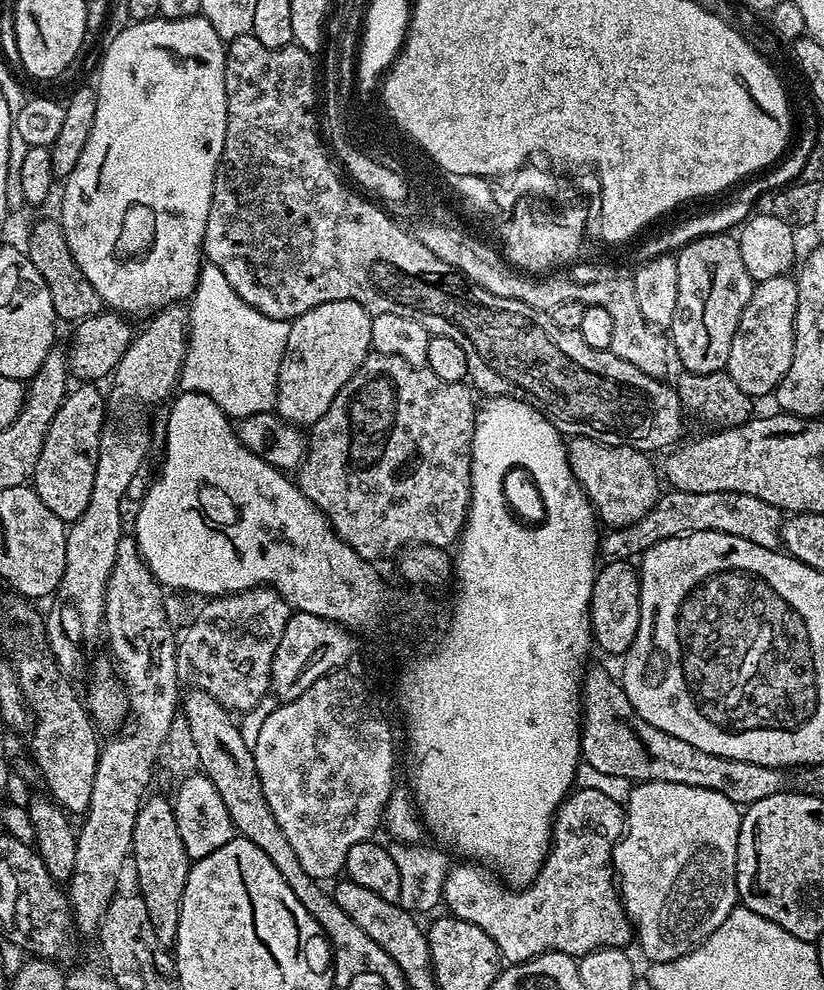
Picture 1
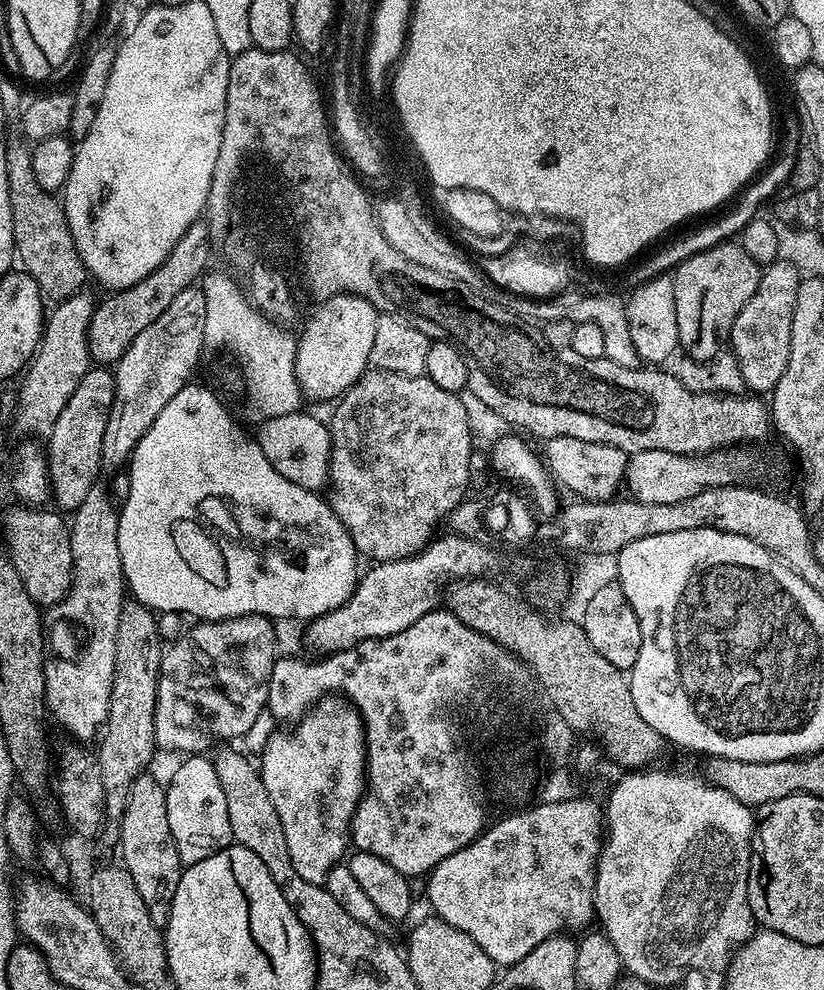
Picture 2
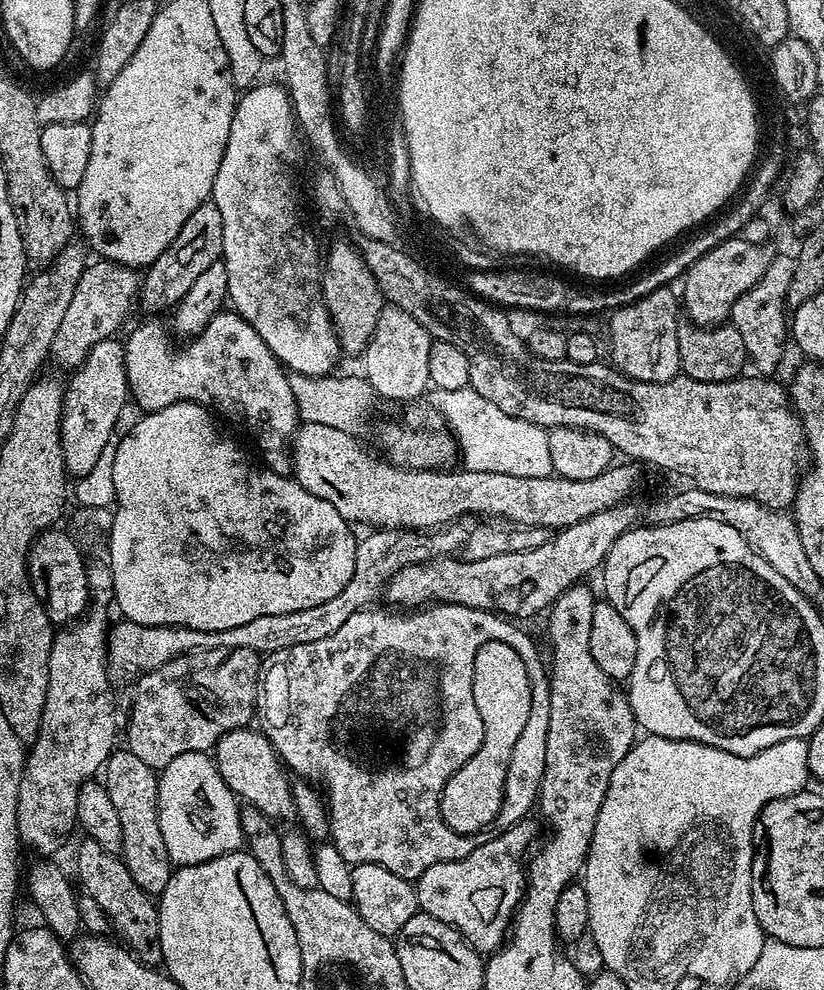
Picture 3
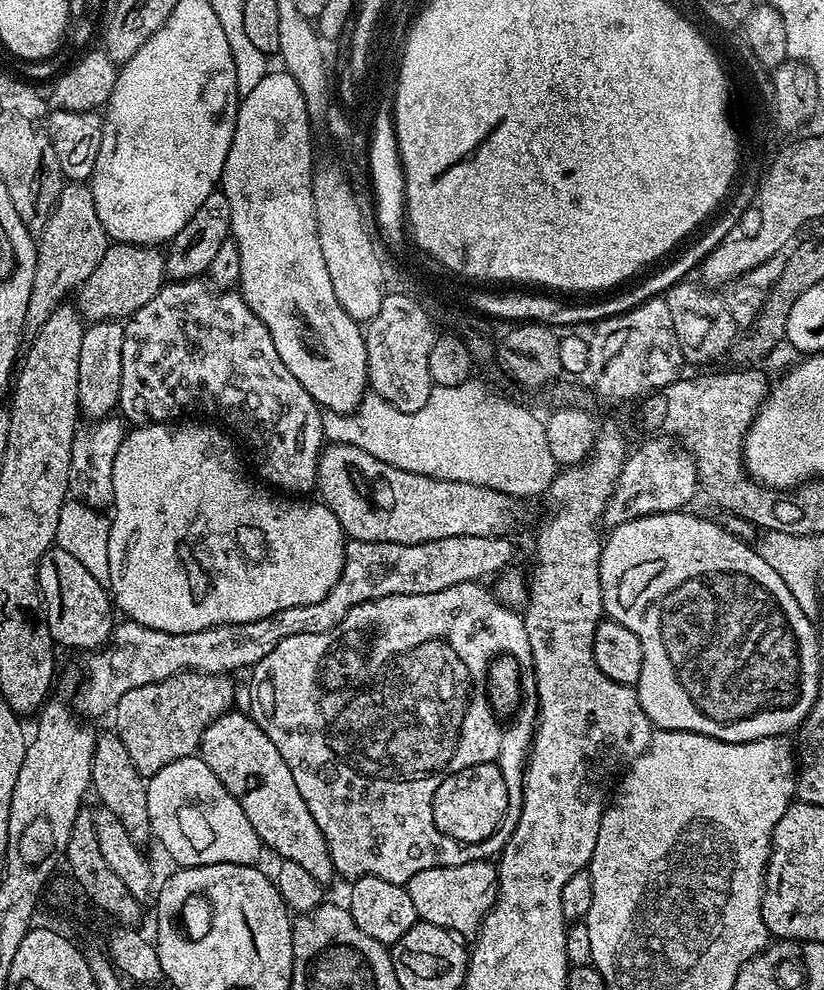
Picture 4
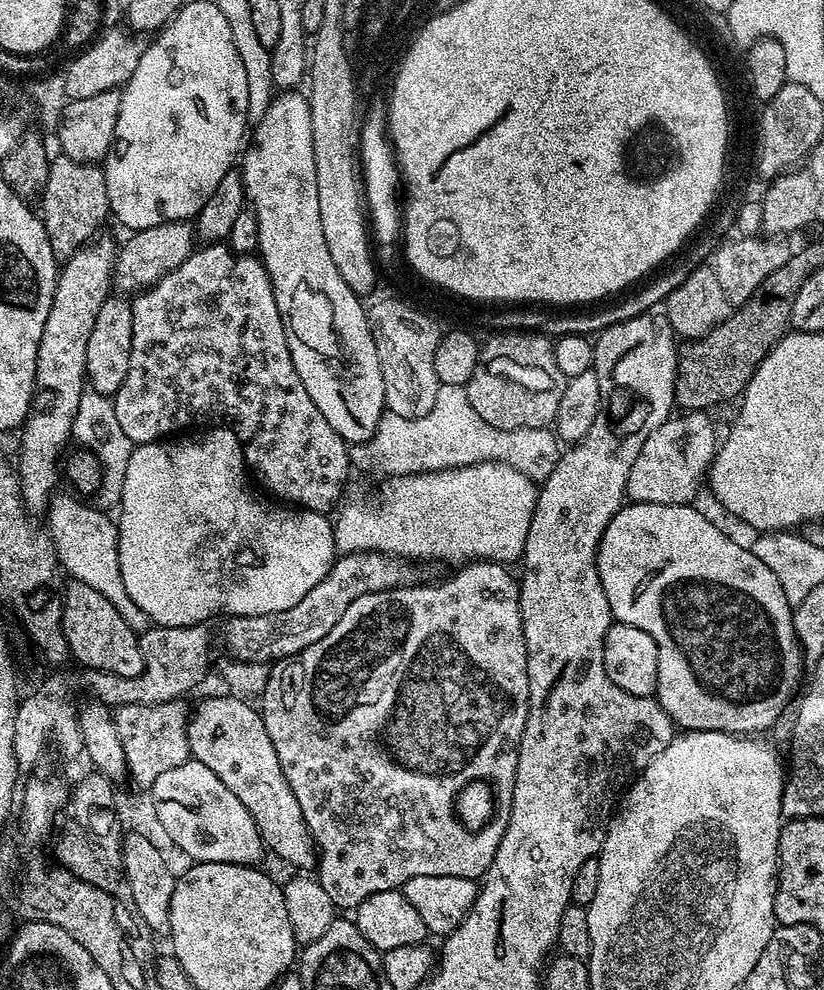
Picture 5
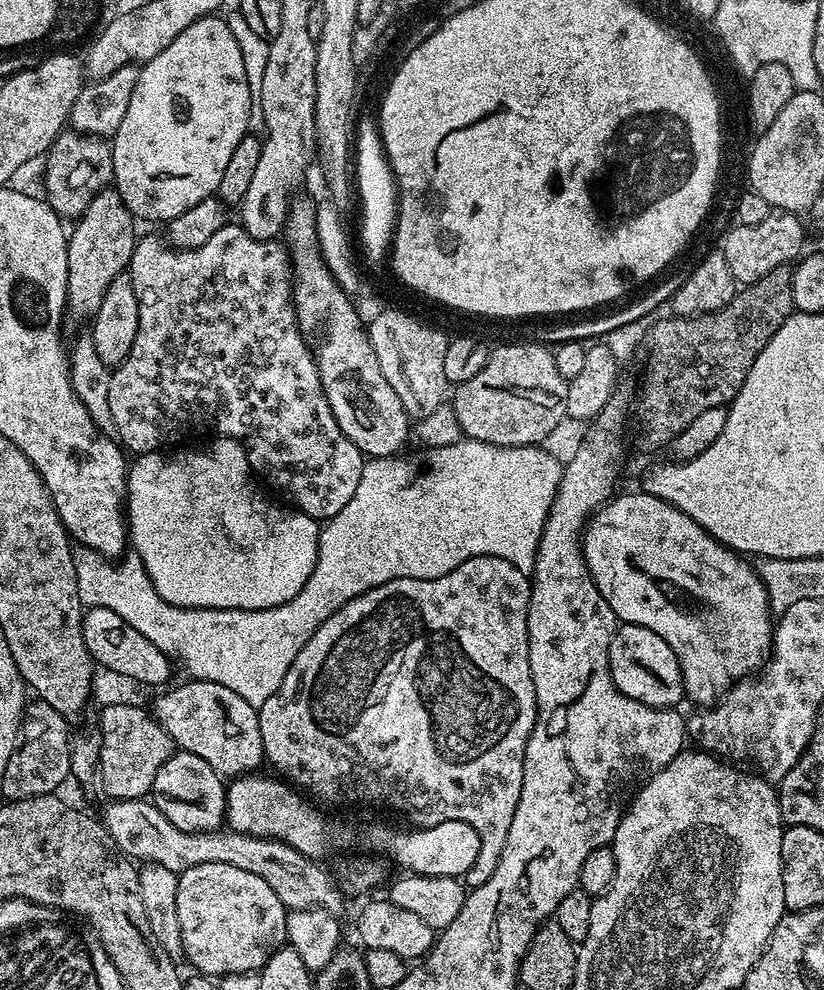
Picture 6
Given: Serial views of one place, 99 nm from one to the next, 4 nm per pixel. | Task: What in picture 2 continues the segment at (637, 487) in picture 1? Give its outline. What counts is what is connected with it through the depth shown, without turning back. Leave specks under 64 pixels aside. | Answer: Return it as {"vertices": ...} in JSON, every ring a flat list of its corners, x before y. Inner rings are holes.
{"vertices":[[550,438,544,445,542,459,555,483,569,488,581,500,611,500,621,491,629,453,609,444,582,442,582,438],[561,484,561,485,560,485]]}

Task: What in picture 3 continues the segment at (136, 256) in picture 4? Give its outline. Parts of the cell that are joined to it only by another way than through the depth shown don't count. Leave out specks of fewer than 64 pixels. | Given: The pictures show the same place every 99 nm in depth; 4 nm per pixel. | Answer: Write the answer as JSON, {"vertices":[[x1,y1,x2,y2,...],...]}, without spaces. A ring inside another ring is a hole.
{"vertices":[[96,258,96,261,85,267,82,278,78,278,78,286,74,286,74,294,70,304,62,314,62,322,52,339,50,360,60,368,75,370,90,354,90,350,100,340,106,340,116,334,120,323,128,316,138,300,141,277,137,269,128,268,124,264,115,264,112,260]]}

